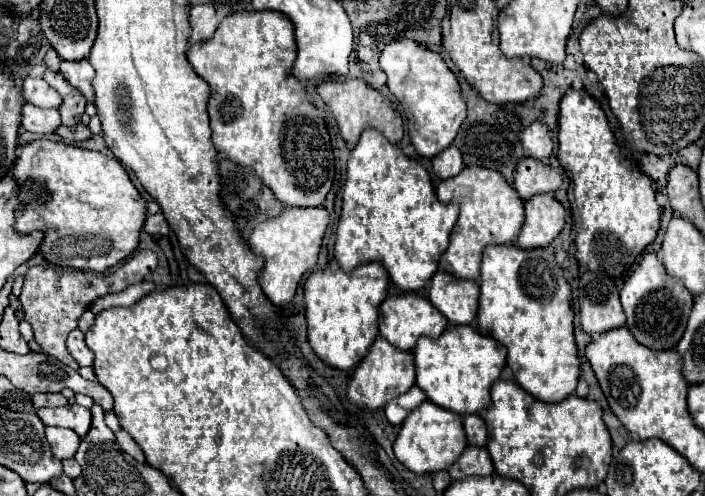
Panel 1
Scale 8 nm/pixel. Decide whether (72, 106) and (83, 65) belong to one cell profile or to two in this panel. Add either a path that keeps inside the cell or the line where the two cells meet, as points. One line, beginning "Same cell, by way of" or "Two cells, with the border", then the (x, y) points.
Two cells, with the border (60, 73), (71, 86), (74, 86), (85, 97), (88, 103)

